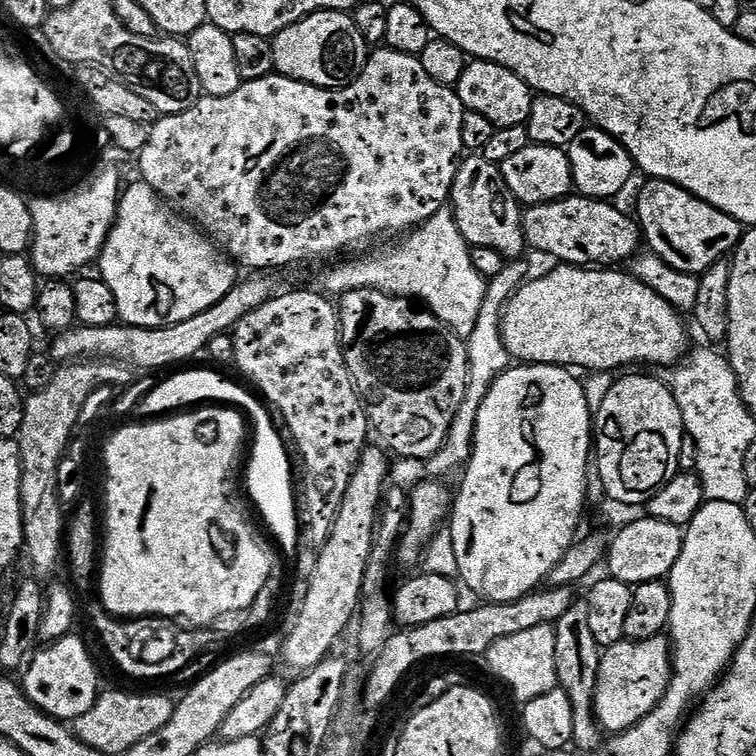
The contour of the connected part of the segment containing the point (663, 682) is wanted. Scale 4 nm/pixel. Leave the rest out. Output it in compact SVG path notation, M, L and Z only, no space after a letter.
M667 635L646 642L622 639L603 649L598 670L596 717L608 734L629 732L662 702L672 681L672 646Z

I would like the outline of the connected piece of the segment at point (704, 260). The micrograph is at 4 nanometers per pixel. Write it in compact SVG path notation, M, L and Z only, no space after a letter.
M649 179L647 183L636 200L634 216L647 246L649 244L652 247L649 249L660 259L674 266L674 270L699 277L710 270L710 266L721 263L729 254L735 253L744 238L745 225L674 182Z

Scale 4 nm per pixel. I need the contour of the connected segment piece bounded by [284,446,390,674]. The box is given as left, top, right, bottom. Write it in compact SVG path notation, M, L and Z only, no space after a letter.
M365 447L360 455L332 532L316 557L314 578L310 578L310 594L306 594L298 626L291 628L284 640L284 660L290 667L297 668L300 674L328 659L335 649L332 647L336 639L347 630L351 620L353 623L360 607L366 566L376 541L376 525L380 522L380 506L384 503L384 494L390 484L389 453L383 447L372 447Z

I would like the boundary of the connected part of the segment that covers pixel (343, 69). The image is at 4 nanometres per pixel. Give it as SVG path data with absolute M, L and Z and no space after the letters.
M315 12L294 22L294 26L286 26L286 30L271 37L271 41L274 66L279 75L319 88L343 88L352 83L370 55L368 41L347 12Z

